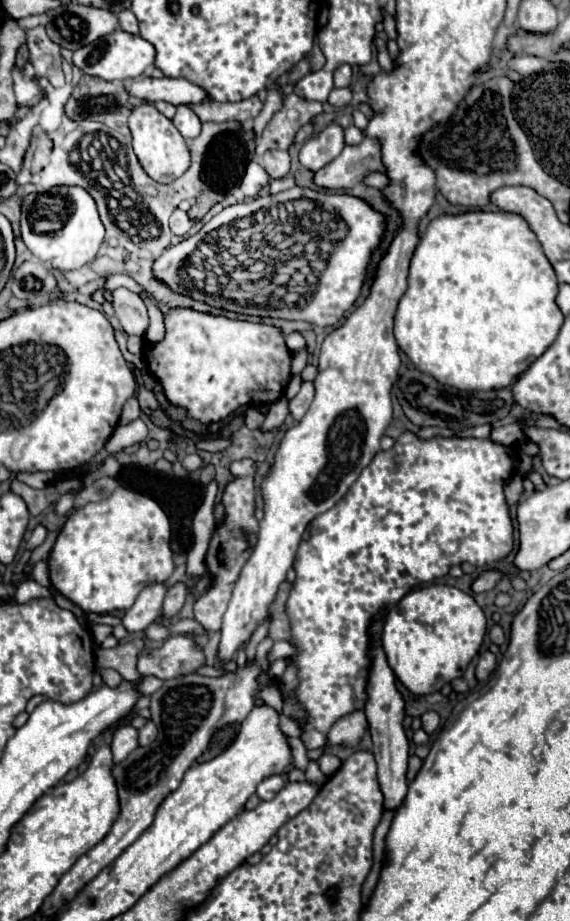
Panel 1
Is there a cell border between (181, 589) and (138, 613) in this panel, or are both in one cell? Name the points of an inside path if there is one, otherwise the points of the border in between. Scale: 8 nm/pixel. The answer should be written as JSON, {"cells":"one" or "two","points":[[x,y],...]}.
{"cells":"two","points":[[162,615],[162,605],[169,584]]}

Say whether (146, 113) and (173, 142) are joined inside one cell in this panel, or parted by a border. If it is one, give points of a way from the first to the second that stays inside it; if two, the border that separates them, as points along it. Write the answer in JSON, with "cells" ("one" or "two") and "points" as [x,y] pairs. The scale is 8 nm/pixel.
{"cells":"one","points":[[152,131]]}

